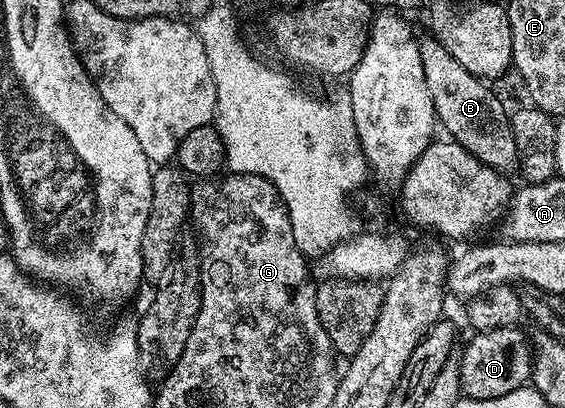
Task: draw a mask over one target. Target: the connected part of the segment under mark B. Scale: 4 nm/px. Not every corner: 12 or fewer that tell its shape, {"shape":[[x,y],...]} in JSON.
{"shape":[[438,40],[418,43],[440,127],[481,164],[518,167],[510,113]]}

